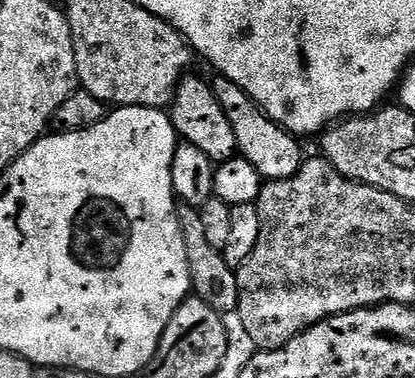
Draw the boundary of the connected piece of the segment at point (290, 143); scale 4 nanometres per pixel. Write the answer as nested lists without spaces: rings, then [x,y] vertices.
[[[222,76],[216,79],[213,89],[217,104],[221,104],[225,117],[229,120],[229,128],[233,128],[233,136],[237,136],[241,157],[249,160],[249,164],[253,164],[253,168],[257,168],[257,172],[268,182],[285,180],[296,174],[305,161],[305,153],[299,147],[300,139],[285,127],[277,125],[247,93],[233,84],[233,80]]]

